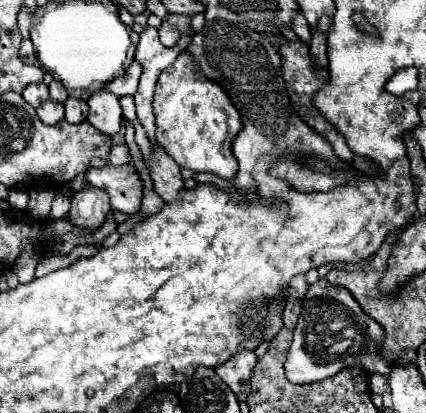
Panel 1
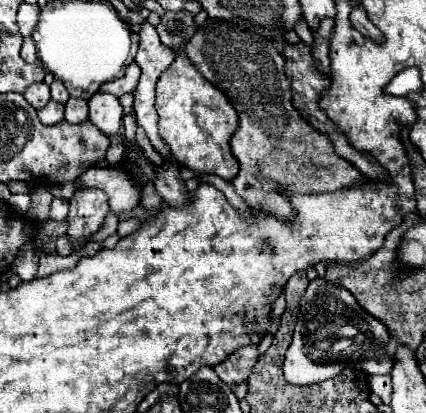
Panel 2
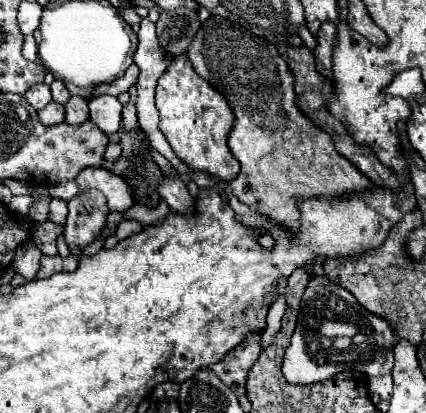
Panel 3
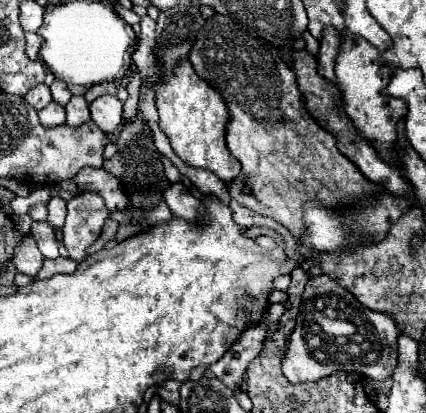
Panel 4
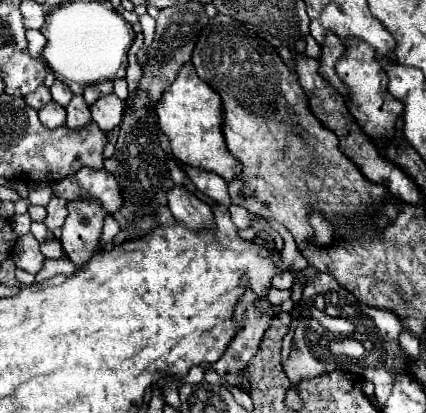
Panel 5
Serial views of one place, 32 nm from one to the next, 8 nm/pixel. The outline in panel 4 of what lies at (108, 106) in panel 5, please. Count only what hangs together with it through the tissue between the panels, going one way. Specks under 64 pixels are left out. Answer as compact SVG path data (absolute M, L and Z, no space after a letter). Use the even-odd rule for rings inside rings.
M100 96L90 104L90 114L96 126L110 134L122 122L122 102L116 96Z

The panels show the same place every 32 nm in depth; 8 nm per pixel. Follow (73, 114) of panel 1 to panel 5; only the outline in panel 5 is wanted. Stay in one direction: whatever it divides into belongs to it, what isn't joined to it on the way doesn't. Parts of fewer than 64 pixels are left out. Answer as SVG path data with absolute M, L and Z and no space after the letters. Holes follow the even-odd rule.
M72 96L70 104L66 106L66 112L68 112L68 122L66 122L68 128L82 128L92 120L90 108L84 102L84 96Z

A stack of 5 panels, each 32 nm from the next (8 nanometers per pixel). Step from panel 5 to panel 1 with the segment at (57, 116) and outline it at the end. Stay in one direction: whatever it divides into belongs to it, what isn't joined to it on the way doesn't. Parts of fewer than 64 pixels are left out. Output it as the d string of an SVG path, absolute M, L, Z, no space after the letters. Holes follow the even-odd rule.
M48 100L46 104L40 104L40 108L36 112L44 124L58 124L64 118L64 104Z

